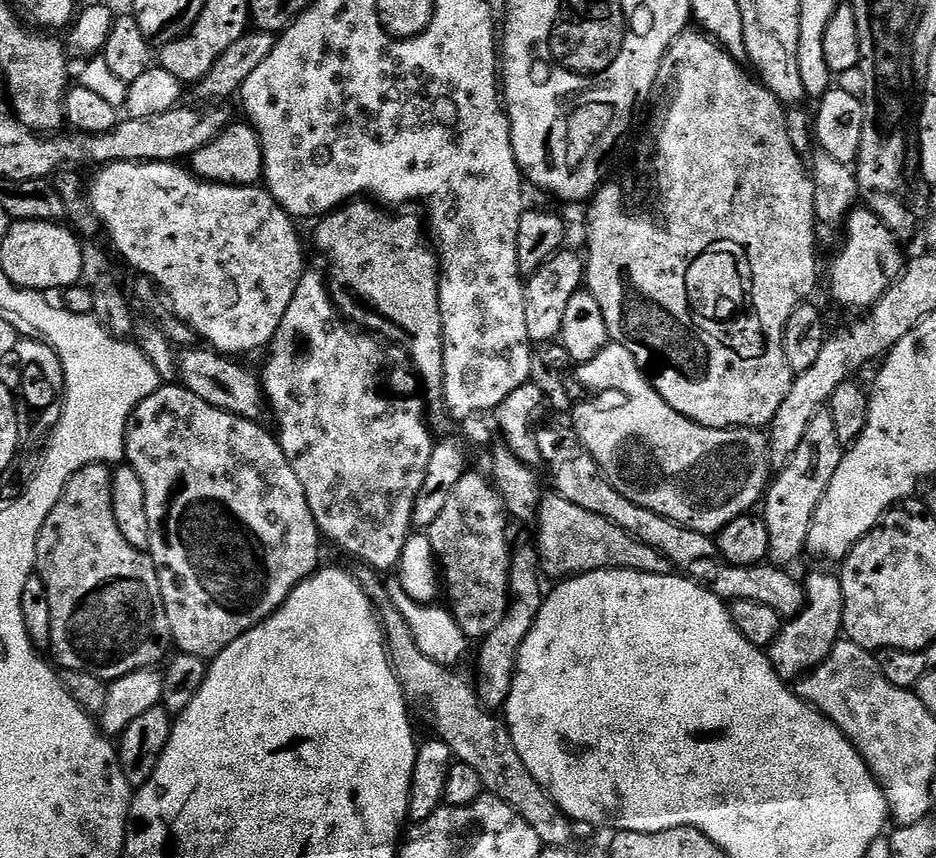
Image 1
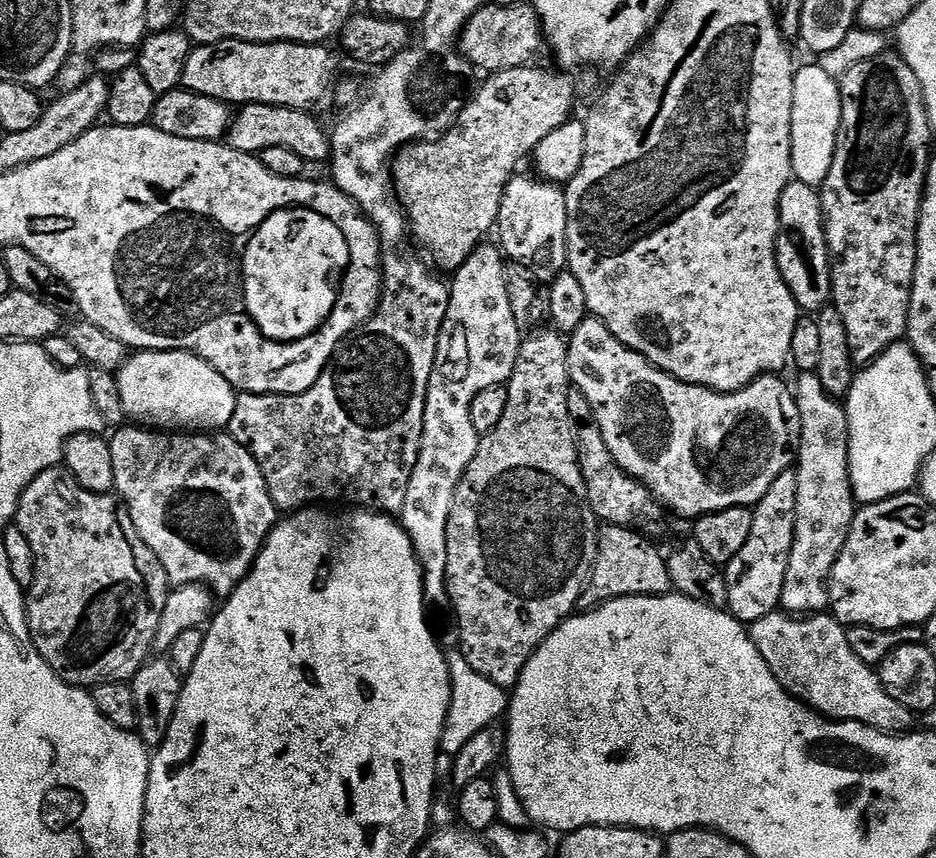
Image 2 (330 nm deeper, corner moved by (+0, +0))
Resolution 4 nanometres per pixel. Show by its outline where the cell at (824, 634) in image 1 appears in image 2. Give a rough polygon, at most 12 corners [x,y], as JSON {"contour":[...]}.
{"contour":[[795,378],[796,517],[780,608],[820,614],[858,511],[848,413]]}

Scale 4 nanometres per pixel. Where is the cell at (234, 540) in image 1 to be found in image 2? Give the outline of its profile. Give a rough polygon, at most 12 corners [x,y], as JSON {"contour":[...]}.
{"contour":[[120,426],[115,491],[169,585],[231,596],[278,523],[233,436]]}

